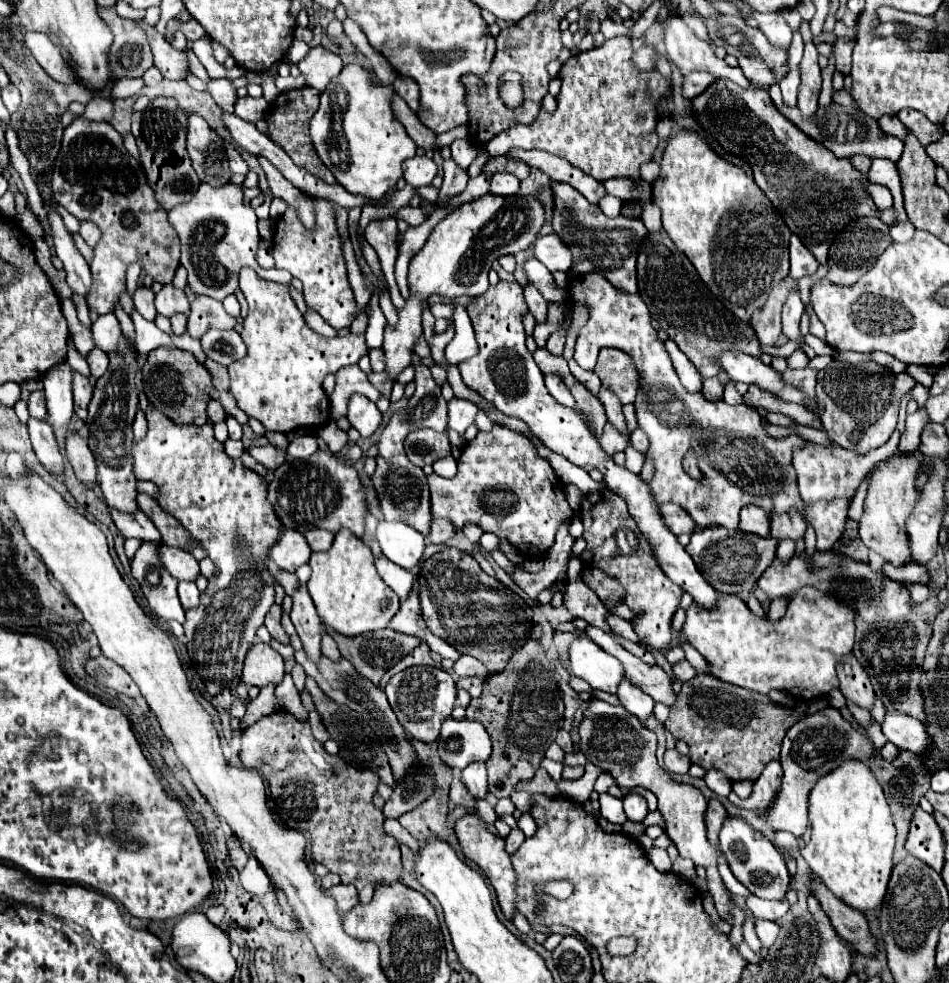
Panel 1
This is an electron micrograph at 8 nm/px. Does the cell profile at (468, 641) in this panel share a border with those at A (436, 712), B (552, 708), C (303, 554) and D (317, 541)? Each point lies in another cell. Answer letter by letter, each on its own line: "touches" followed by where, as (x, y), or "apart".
A: apart
B: touches (509, 658)
C: apart
D: apart

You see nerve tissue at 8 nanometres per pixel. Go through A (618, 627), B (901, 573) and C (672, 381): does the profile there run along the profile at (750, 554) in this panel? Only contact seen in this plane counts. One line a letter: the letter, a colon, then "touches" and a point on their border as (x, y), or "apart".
A: apart
B: apart
C: touches (719, 525)

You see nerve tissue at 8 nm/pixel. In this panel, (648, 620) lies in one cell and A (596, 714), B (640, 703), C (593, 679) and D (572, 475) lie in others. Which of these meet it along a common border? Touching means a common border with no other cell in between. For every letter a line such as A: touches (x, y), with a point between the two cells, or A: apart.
A: apart
B: apart
C: apart
D: touches (594, 490)

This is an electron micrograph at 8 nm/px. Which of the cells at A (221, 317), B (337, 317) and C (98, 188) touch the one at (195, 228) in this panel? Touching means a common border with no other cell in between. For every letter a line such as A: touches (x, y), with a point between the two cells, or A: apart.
A: touches (209, 297)
B: touches (285, 270)
C: touches (178, 237)

